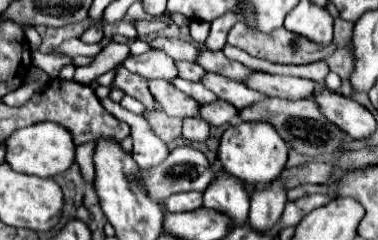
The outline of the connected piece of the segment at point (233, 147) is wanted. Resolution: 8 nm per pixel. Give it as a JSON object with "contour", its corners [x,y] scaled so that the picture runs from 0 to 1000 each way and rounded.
{"contour":[[[632,508],[632,525],[606,525],[579,600],[579,667],[590,675],[590,700],[611,725],[643,750],[648,767],[664,775],[696,775],[717,750],[728,750],[759,675],[765,608],[759,592],[738,567],[728,525],[712,508]]]}

